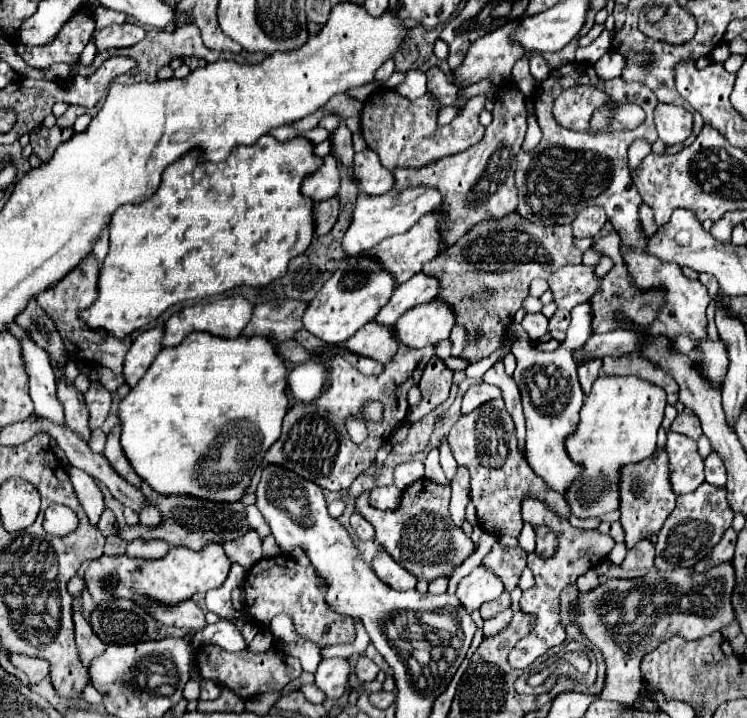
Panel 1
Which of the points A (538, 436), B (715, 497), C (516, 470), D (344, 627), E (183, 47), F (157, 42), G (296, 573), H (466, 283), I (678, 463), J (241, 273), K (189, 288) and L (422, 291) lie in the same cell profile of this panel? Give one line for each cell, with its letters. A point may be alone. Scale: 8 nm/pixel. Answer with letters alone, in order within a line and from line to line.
A
B
C
D G
E F
H
I
J K
L

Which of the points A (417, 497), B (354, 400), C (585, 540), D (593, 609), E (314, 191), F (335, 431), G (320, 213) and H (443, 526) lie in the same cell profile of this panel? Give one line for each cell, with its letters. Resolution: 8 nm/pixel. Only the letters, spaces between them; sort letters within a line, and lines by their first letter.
A H
B F
C
D
E
G

